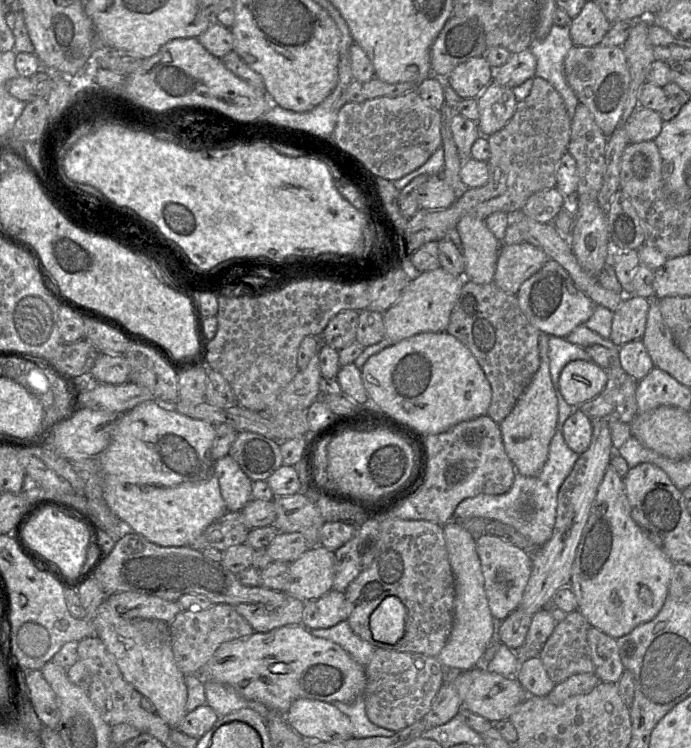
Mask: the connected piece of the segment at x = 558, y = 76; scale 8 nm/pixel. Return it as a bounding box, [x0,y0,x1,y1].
[528,25,580,119]

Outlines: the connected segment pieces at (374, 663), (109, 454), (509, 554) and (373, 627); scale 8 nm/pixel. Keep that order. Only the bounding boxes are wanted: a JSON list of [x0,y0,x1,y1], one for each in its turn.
[[365,647,446,732],[98,402,226,547],[475,535,531,619],[369,596,405,644]]

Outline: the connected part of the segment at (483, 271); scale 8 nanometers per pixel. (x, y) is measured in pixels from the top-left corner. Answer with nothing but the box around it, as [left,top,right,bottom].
[456,216,501,284]

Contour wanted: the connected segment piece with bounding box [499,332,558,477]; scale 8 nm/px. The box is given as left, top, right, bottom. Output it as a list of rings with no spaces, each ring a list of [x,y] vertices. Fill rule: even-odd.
[[[540,333],[540,366],[534,374],[510,414],[499,424],[504,449],[516,472],[525,477],[536,477],[546,463],[549,445],[556,431],[558,421],[558,400],[550,374],[548,356],[549,336]]]

